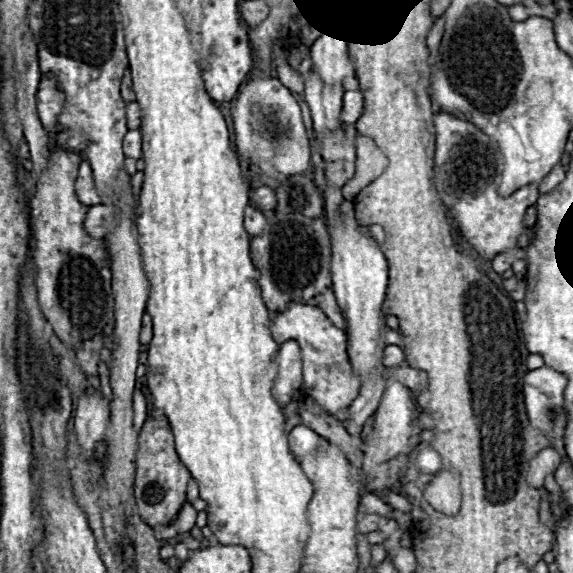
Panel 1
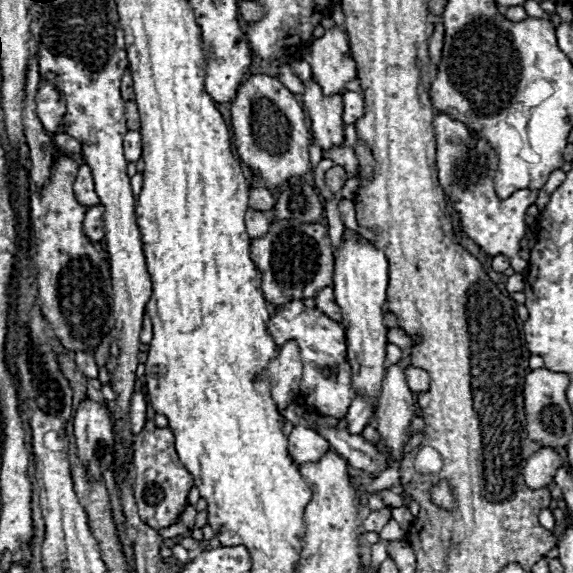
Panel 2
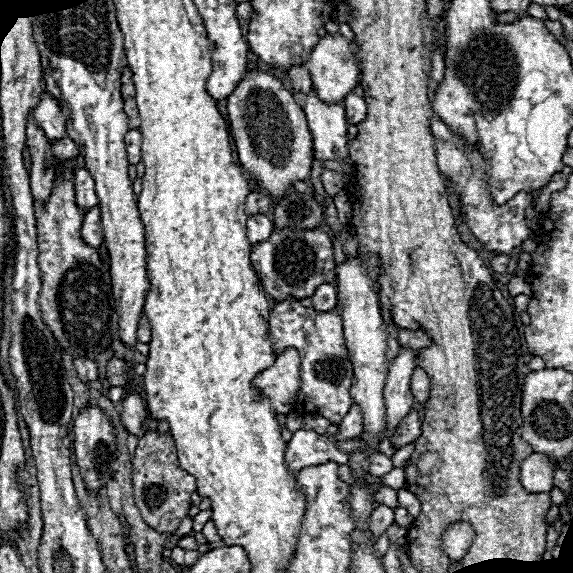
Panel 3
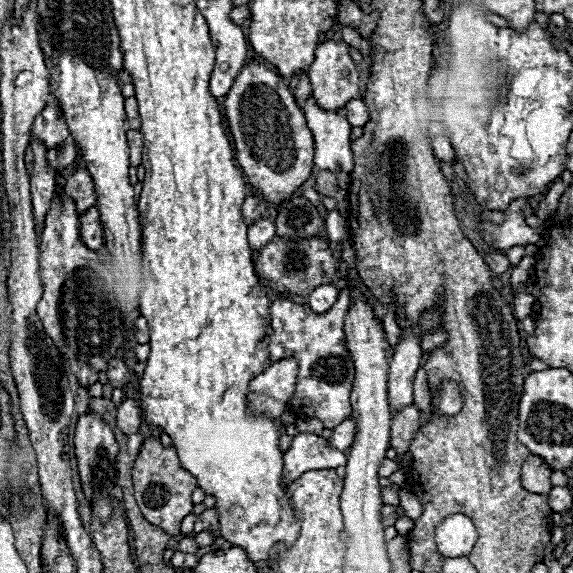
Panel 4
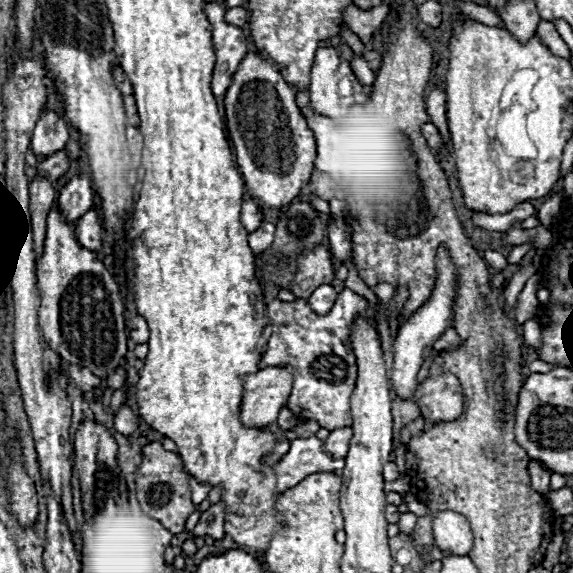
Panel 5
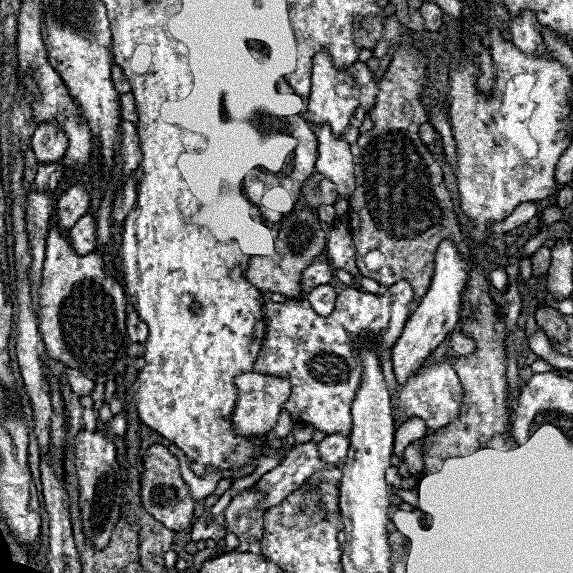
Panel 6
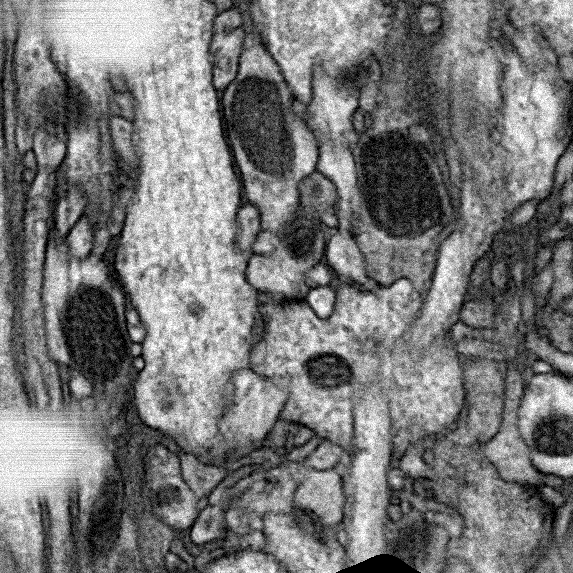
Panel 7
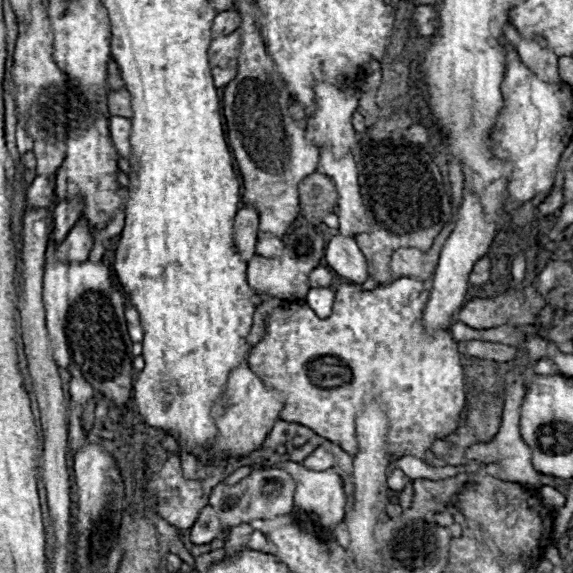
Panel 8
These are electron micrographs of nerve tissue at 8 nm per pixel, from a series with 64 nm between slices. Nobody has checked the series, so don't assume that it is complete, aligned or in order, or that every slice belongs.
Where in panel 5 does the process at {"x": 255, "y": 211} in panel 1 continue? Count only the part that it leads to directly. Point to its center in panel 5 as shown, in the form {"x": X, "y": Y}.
{"x": 260, "y": 240}

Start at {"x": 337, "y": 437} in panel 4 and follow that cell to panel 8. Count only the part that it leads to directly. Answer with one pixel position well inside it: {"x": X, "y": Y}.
{"x": 321, "y": 461}

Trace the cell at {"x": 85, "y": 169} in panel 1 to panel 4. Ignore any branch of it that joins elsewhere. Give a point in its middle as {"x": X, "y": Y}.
{"x": 80, "y": 188}

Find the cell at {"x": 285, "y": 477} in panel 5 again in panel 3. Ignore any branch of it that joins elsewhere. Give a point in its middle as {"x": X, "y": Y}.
{"x": 306, "y": 450}

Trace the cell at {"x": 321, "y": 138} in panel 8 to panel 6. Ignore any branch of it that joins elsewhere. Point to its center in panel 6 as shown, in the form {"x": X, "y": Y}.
{"x": 334, "y": 96}

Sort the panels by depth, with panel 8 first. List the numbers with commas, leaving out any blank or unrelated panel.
8, 7, 6, 5, 4, 3, 2, 1

